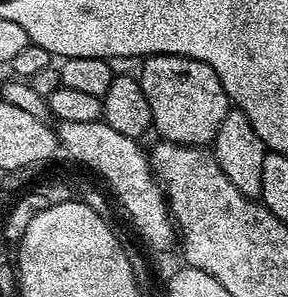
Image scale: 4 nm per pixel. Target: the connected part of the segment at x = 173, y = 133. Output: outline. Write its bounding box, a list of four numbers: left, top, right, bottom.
[139,54,231,147]

